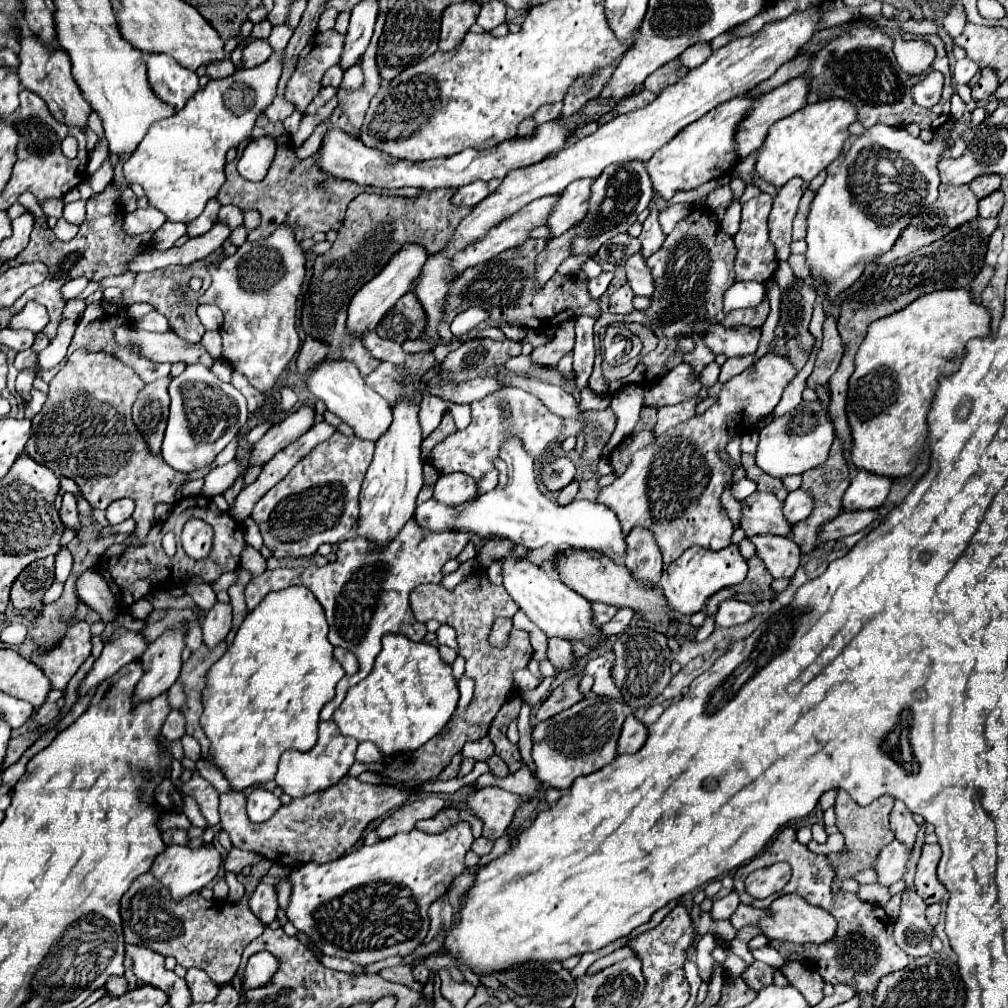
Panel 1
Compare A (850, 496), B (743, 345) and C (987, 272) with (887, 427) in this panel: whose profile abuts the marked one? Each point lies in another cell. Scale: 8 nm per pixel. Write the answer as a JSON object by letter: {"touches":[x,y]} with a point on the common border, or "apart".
{"A":{"touches":[873,473]},"B":"apart","C":{"touches":[972,297]}}

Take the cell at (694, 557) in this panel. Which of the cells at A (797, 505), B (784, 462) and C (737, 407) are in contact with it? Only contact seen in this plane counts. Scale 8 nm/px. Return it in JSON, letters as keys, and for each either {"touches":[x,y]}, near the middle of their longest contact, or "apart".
{"A":"apart","B":"apart","C":{"touches":[699,545]}}

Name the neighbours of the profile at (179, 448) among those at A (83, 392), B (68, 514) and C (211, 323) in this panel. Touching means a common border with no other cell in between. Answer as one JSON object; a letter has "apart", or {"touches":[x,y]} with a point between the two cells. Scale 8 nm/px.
{"A":{"touches":[171,466]},"B":"apart","C":"apart"}

